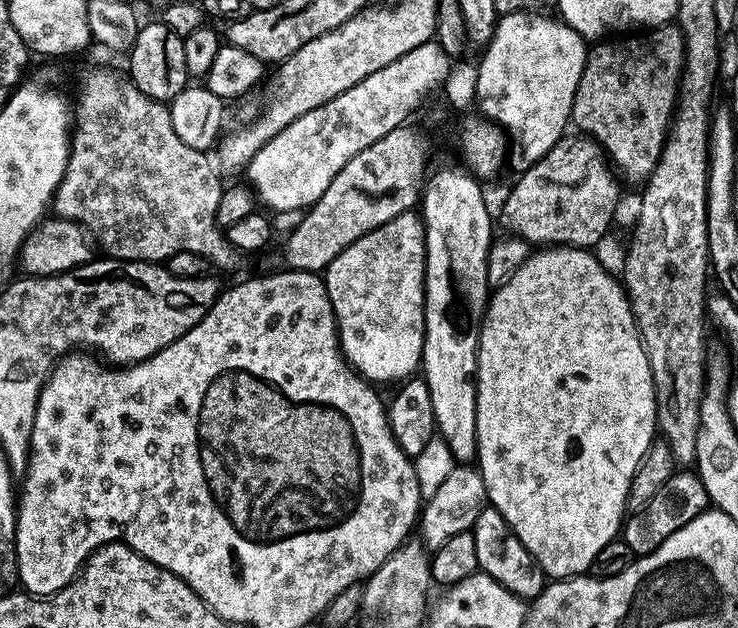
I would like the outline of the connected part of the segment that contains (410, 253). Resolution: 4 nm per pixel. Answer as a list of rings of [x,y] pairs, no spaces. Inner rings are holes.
[[[415,211],[398,214],[390,222],[346,246],[330,262],[322,279],[336,315],[340,347],[349,364],[369,382],[391,376],[408,378],[421,367],[424,354],[424,221]]]

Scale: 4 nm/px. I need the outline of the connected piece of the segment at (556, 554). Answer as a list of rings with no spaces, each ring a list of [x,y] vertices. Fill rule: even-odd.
[[[544,246],[539,250],[529,254],[516,270],[509,276],[503,284],[499,285],[491,293],[487,308],[484,309],[484,323],[480,325],[480,346],[476,354],[476,455],[478,457],[478,471],[480,477],[484,479],[484,490],[486,500],[493,508],[497,508],[506,518],[508,525],[514,530],[514,534],[526,546],[526,550],[536,559],[537,566],[544,571],[545,577],[548,578],[567,578],[569,576],[579,576],[587,573],[591,569],[594,558],[598,558],[598,550],[606,546],[609,542],[617,539],[618,533],[622,528],[622,521],[626,516],[628,508],[628,491],[630,482],[634,478],[636,468],[641,460],[644,459],[646,450],[651,446],[654,437],[658,432],[656,422],[656,391],[652,385],[652,371],[648,365],[648,356],[644,352],[644,344],[640,340],[640,333],[636,330],[636,319],[632,316],[632,307],[628,301],[628,293],[624,291],[623,283],[616,280],[592,257],[593,253],[587,248],[574,248],[571,246]]]

